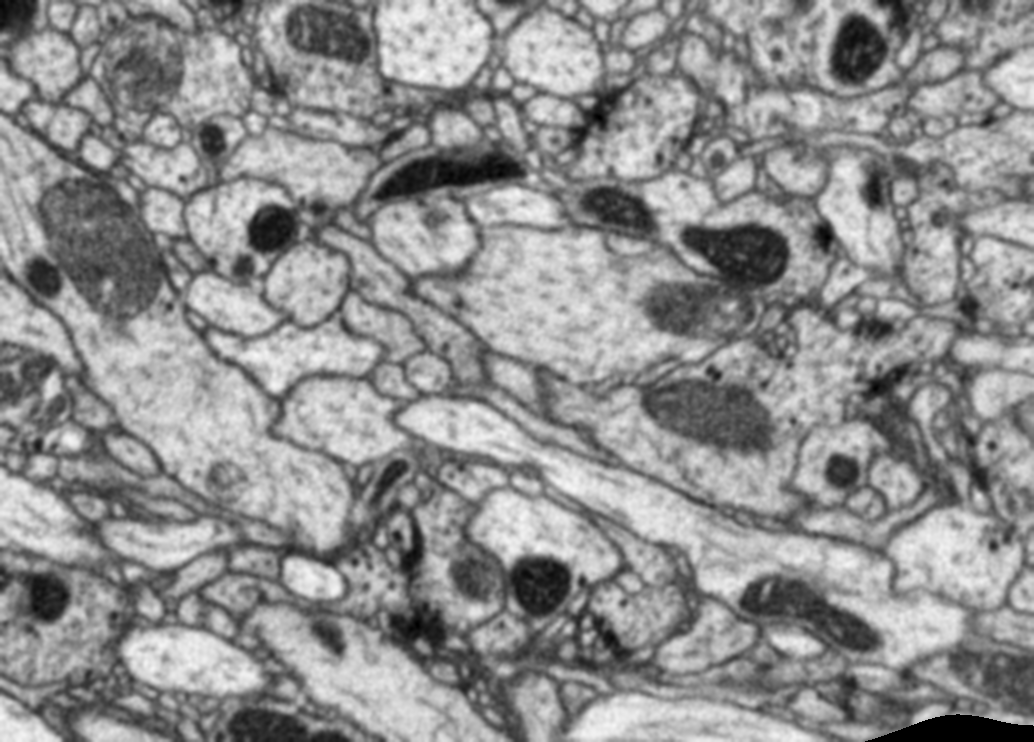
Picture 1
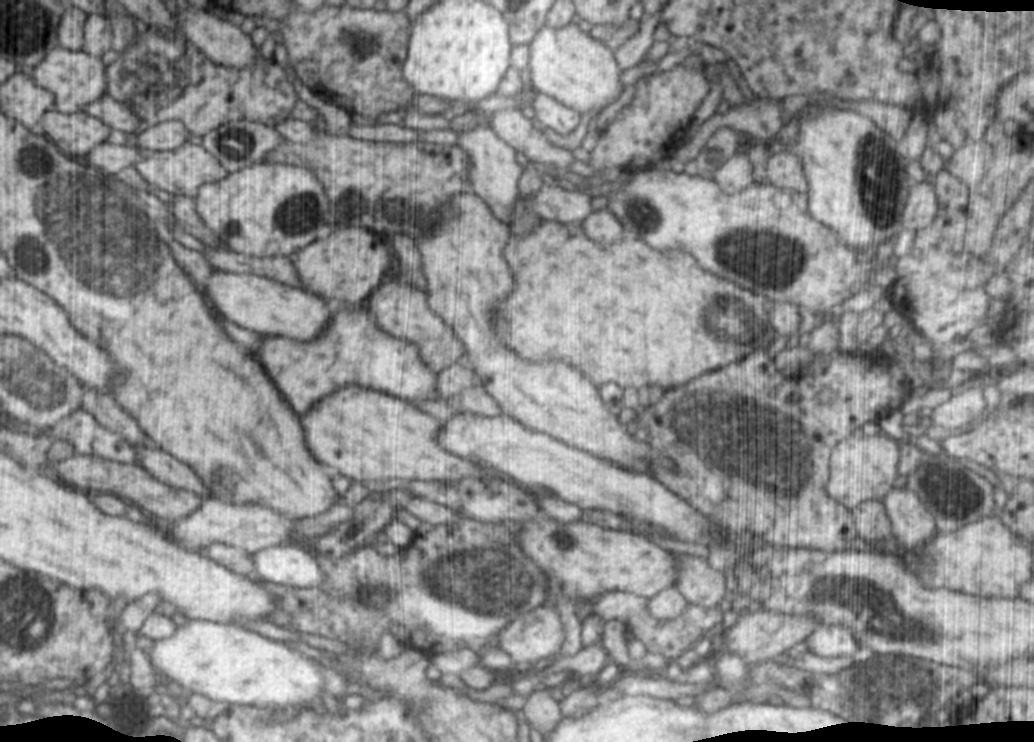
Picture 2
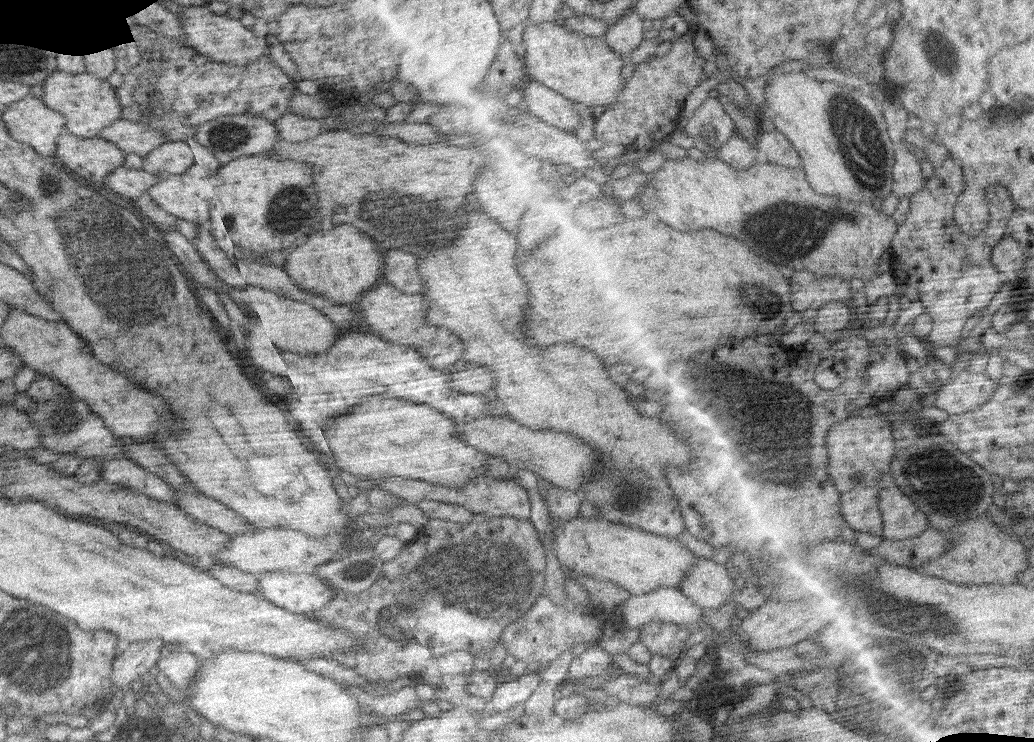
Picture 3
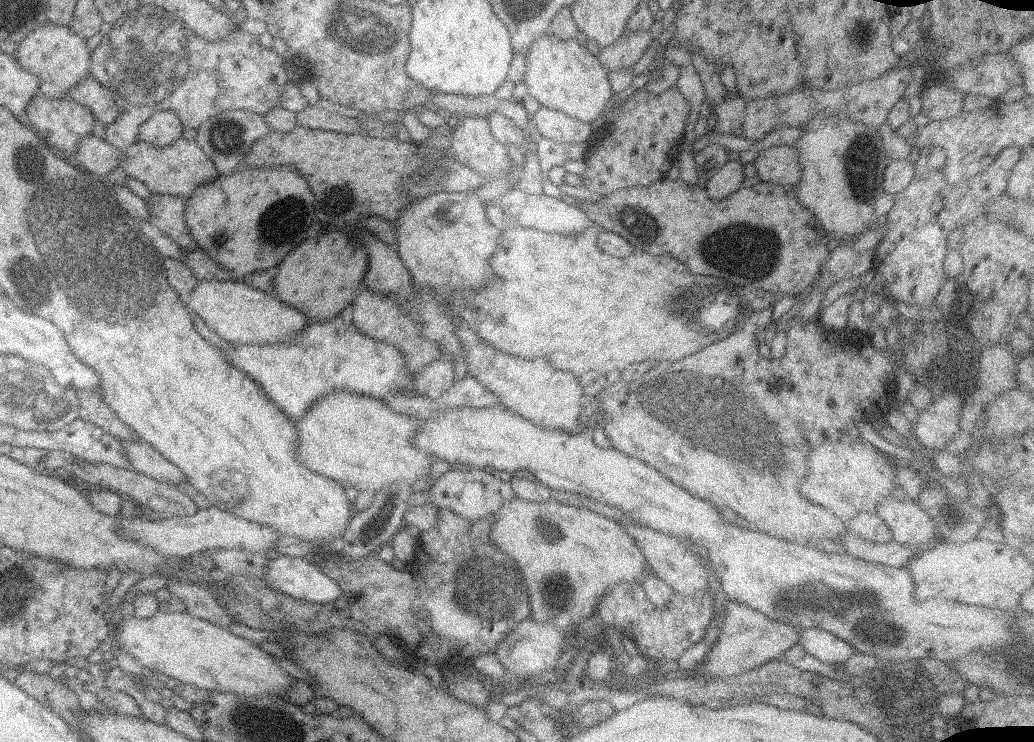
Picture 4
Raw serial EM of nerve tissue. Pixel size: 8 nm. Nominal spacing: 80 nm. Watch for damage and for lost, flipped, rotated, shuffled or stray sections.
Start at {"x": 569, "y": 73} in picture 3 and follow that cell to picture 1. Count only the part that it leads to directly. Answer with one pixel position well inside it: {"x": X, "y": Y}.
{"x": 545, "y": 51}

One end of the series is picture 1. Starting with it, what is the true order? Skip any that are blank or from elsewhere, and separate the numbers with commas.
1, 4, 2, 3

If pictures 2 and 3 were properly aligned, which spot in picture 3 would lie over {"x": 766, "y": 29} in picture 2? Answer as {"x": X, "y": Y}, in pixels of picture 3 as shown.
{"x": 745, "y": 9}

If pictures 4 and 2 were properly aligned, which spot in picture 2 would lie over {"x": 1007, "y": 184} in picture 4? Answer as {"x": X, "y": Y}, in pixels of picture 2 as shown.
{"x": 1033, "y": 223}

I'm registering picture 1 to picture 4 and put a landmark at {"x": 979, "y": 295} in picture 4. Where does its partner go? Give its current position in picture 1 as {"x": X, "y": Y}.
{"x": 998, "y": 297}

